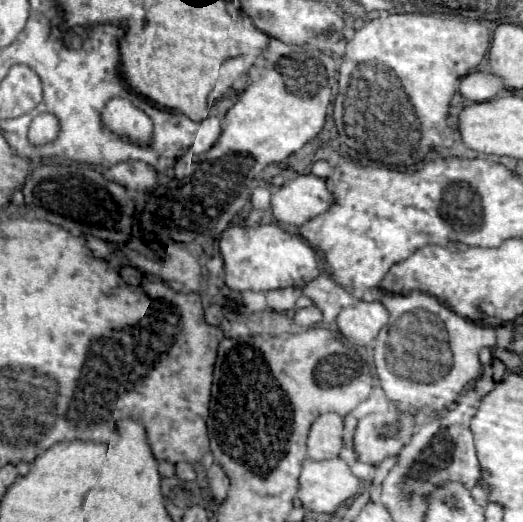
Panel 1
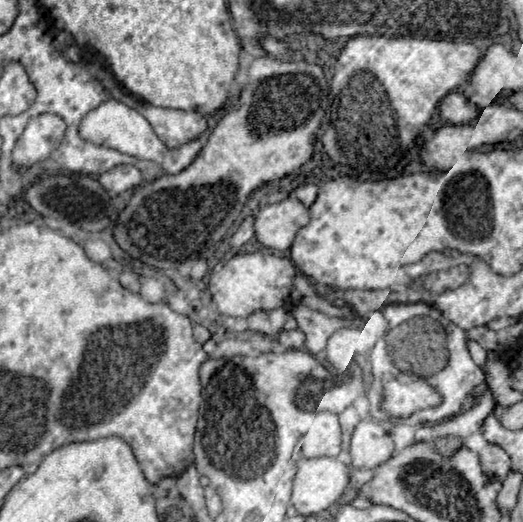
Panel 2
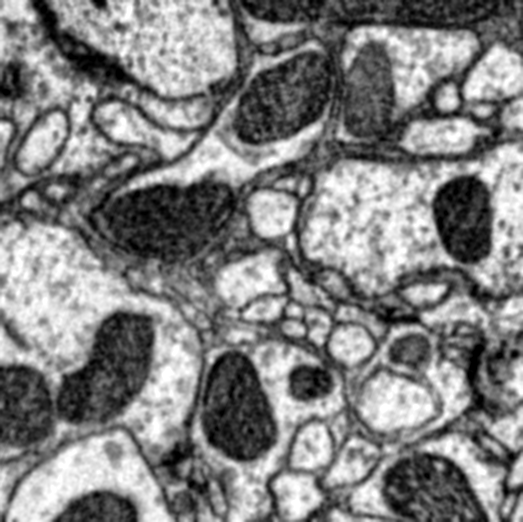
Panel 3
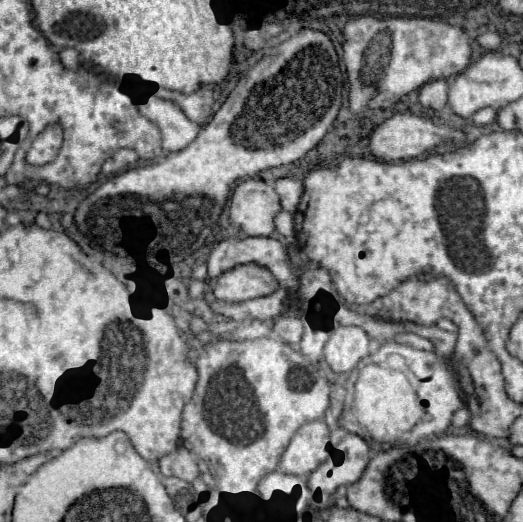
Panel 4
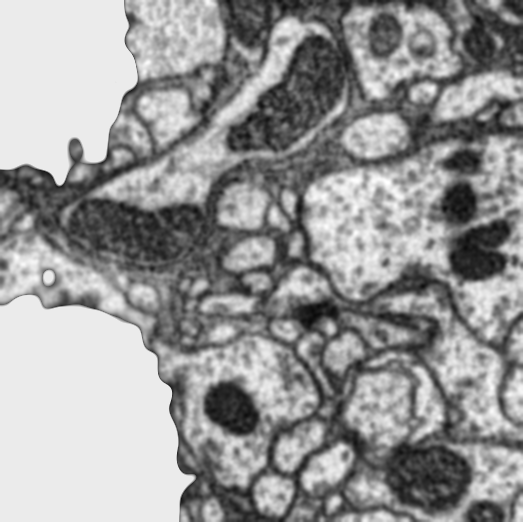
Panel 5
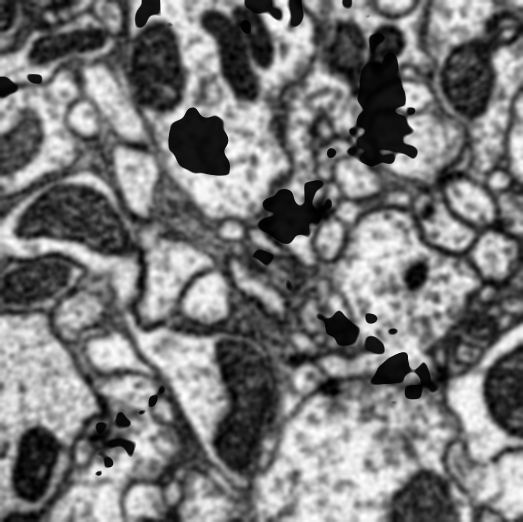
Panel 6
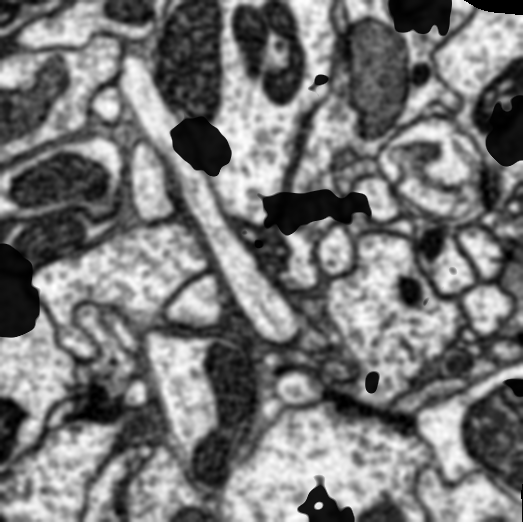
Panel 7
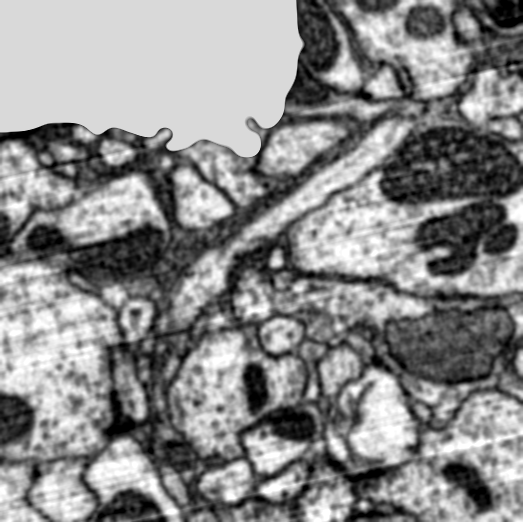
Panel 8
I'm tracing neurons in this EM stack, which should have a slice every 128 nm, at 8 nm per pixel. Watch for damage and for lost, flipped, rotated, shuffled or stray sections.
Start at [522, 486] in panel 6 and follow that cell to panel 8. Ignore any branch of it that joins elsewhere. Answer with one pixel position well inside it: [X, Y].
[58, 493]

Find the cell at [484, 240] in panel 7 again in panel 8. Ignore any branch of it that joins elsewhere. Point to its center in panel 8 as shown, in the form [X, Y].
[286, 487]

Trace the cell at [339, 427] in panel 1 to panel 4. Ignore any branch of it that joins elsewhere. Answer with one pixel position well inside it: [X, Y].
[310, 446]

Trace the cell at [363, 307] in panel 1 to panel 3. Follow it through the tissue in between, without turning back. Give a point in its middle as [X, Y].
[350, 345]

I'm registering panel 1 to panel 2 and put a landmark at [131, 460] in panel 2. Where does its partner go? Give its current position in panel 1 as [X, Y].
[140, 438]

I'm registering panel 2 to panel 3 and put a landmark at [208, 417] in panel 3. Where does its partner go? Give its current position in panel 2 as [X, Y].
[202, 428]

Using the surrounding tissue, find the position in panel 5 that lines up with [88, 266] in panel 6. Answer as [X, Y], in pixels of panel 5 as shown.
[262, 87]

